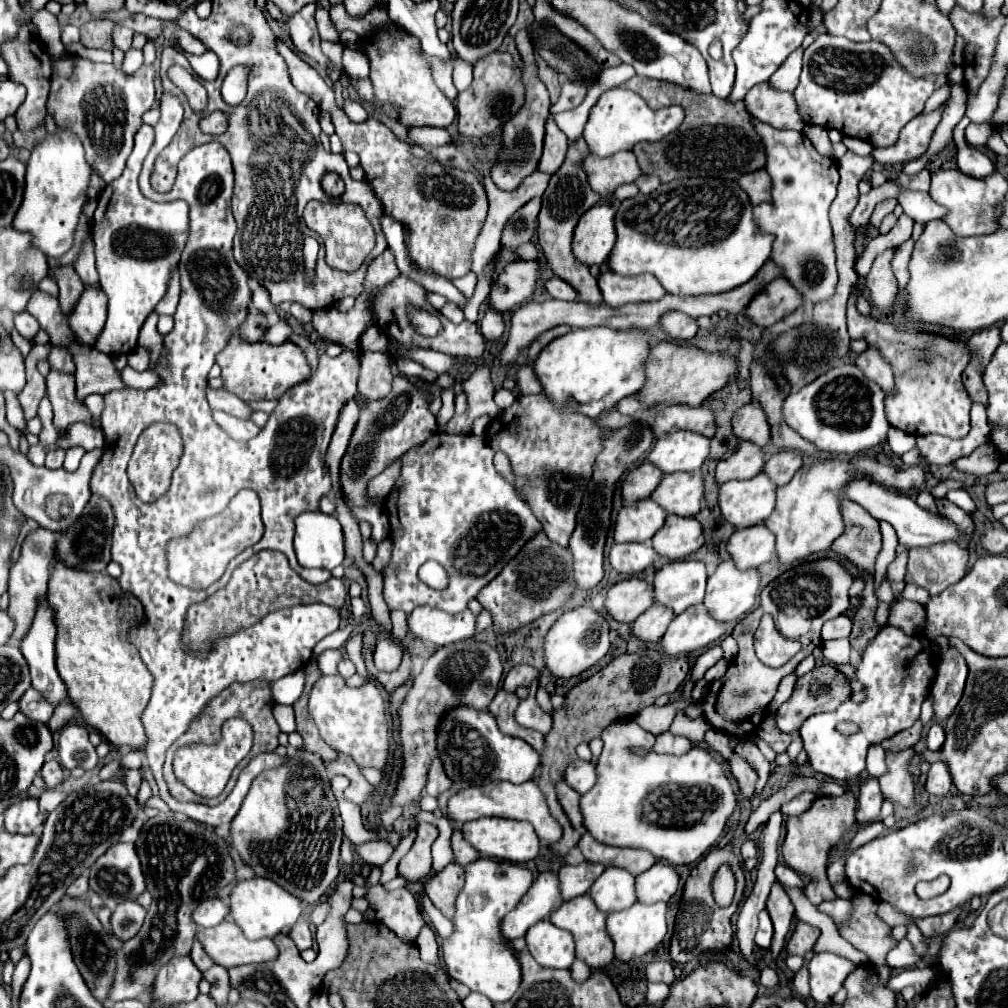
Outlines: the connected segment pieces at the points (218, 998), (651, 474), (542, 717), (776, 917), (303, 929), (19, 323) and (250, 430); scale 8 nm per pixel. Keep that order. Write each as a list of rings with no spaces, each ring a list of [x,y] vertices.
[[[214,965],[208,973],[204,973],[204,979],[210,983],[210,997],[218,1003],[218,1005],[226,1005],[228,1003],[228,993],[230,993],[230,983],[228,983],[228,969]]]
[[[648,461],[634,469],[628,469],[626,477],[622,481],[622,499],[624,501],[648,499],[662,477],[664,475],[660,473],[660,469],[652,467]]]
[[[534,681],[530,685],[530,697],[526,701],[520,701],[518,709],[516,709],[516,721],[524,727],[530,727],[542,735],[546,735],[552,729],[552,717],[548,713],[544,713],[540,709],[540,705],[536,705],[536,687],[538,681]]]
[[[775,881],[771,888],[766,909],[774,923],[774,939],[772,939],[770,951],[773,961],[776,961],[786,943],[786,937],[792,929],[792,919],[794,919],[794,905],[779,881]]]
[[[302,917],[302,919],[292,927],[290,937],[292,937],[292,941],[296,943],[296,947],[298,947],[300,951],[312,947],[312,931],[310,931],[310,923],[308,923],[306,917]]]
[[[28,311],[18,313],[18,315],[14,317],[14,325],[16,325],[18,333],[20,333],[22,337],[26,337],[26,339],[32,339],[32,337],[36,335],[36,331],[40,329],[38,321],[36,321]]]
[[[214,411],[214,419],[220,427],[224,427],[224,431],[232,439],[238,439],[238,441],[248,441],[260,433],[260,427],[254,421],[240,421],[240,419],[234,419],[232,415],[226,415],[220,411]]]

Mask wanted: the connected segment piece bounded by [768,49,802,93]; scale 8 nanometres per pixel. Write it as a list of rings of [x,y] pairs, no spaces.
[[[796,49],[796,53],[792,53],[792,57],[788,57],[788,61],[784,61],[784,65],[768,79],[768,85],[772,85],[778,91],[792,93],[798,87],[800,71],[802,71],[802,49]]]

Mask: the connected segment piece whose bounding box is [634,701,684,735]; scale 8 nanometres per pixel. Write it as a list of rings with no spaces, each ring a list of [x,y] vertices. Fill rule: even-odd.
[[[678,701],[666,703],[664,707],[650,705],[650,707],[642,709],[642,711],[634,717],[634,721],[636,721],[642,729],[650,731],[652,735],[660,735],[660,733],[668,731],[668,727],[670,727],[670,723],[674,721],[676,713],[682,711],[682,709],[684,709],[684,705],[680,705]]]

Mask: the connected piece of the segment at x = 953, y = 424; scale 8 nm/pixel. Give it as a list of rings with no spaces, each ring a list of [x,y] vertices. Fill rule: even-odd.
[[[856,285],[848,299],[848,333],[852,339],[866,339],[870,347],[876,347],[880,355],[892,365],[898,393],[886,397],[886,417],[892,427],[898,427],[910,435],[938,433],[952,439],[962,439],[970,431],[970,397],[964,393],[962,371],[968,363],[968,349],[964,343],[950,341],[946,337],[930,333],[902,331],[890,323],[874,317],[864,317],[856,309],[856,299],[862,295],[862,285]]]

